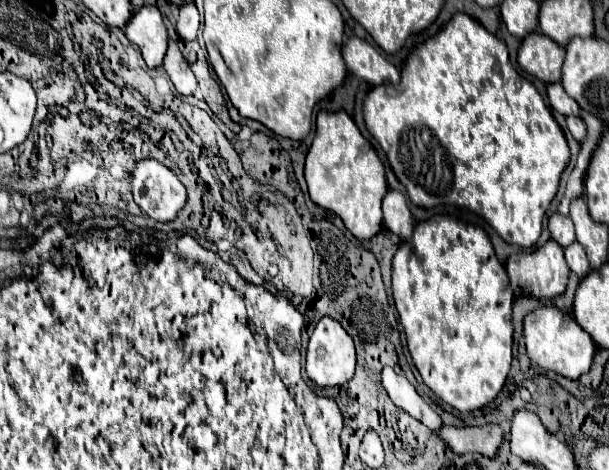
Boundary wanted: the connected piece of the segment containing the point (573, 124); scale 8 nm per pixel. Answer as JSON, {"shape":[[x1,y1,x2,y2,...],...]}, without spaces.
{"shape":[[567,117,567,127,571,131,571,135,581,143,587,135,587,129,585,129,585,123,581,117]]}

